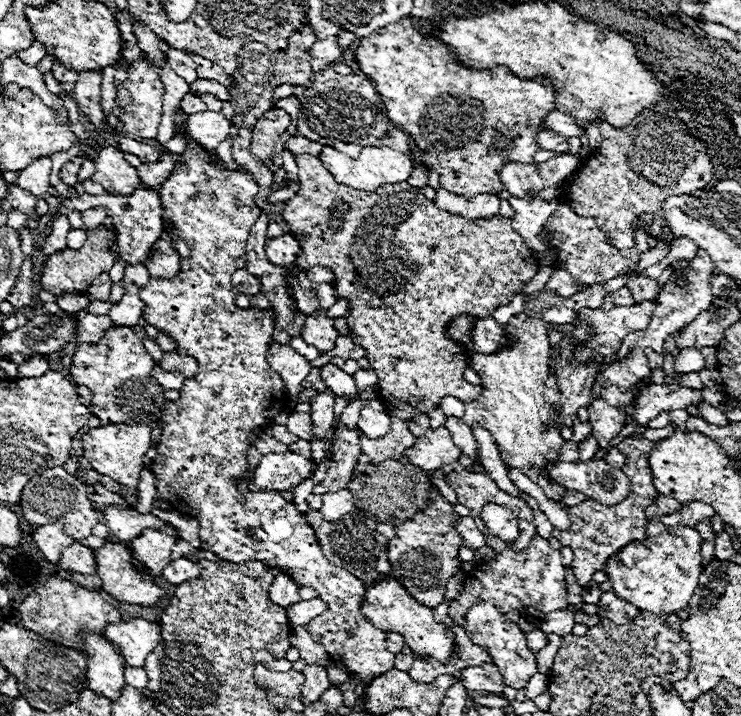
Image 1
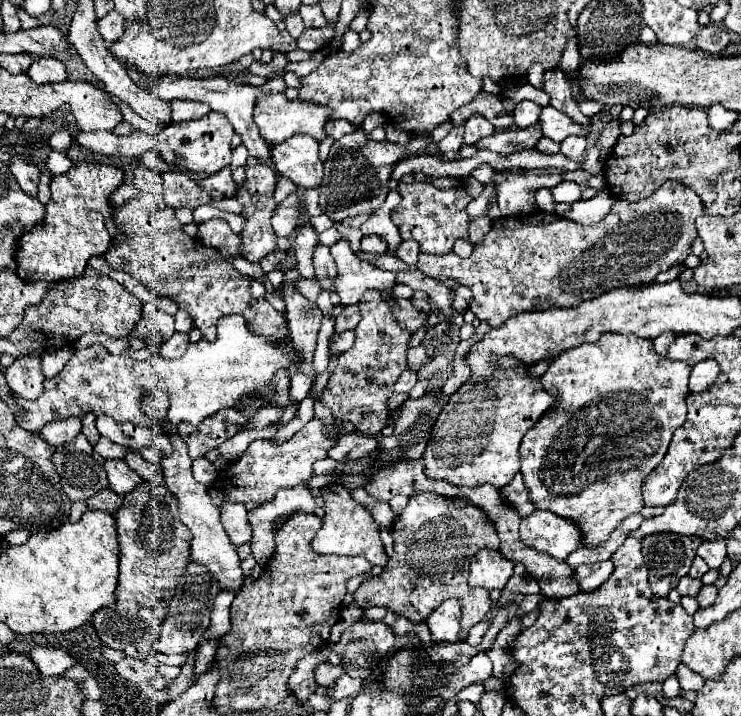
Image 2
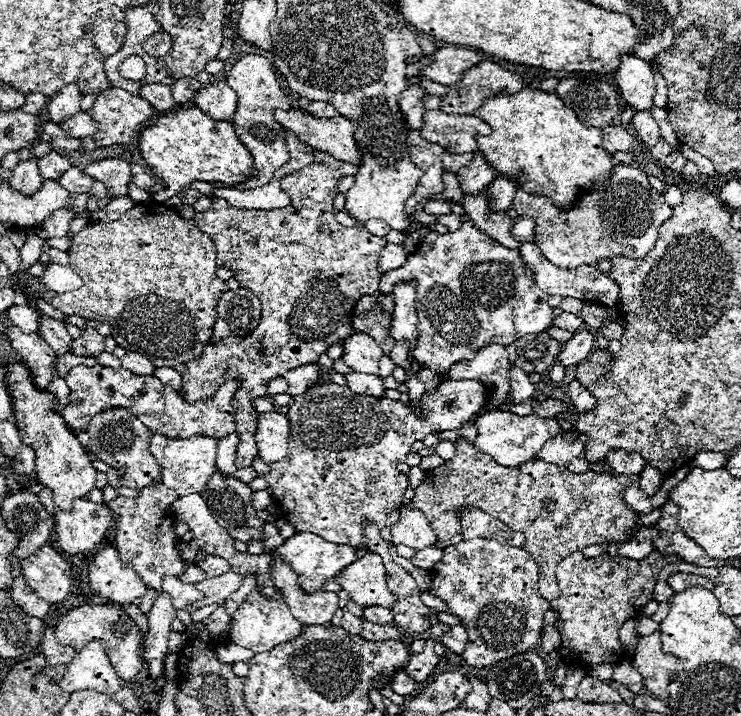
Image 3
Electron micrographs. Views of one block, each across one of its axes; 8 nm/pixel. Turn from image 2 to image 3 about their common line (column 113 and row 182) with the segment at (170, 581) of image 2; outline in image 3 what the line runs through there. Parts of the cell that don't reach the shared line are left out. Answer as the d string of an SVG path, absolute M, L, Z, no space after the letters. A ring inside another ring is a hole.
M614 166L612 176L598 190L584 192L570 212L552 206L544 196L526 194L520 186L516 186L514 206L518 216L532 216L542 226L542 240L536 244L552 264L562 268L596 264L600 258L646 256L654 248L660 224L672 216L672 208L648 184L646 174L630 166Z

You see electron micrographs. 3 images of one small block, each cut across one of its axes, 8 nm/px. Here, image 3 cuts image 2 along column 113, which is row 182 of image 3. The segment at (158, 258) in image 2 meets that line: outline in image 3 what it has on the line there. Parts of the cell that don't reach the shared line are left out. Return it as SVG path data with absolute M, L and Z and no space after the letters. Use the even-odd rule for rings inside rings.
M248 54L244 58L240 58L232 70L228 72L226 78L228 86L236 92L238 98L238 108L234 112L234 128L236 134L240 136L240 142L252 152L254 156L254 168L256 168L256 178L248 180L248 184L236 184L234 188L238 190L246 190L246 188L258 188L264 186L272 180L274 172L288 162L288 150L286 150L286 130L276 124L274 120L274 110L276 108L292 108L290 98L284 94L284 90L280 88L278 80L276 80L276 70L274 64L270 60L266 60L264 56L258 54Z

